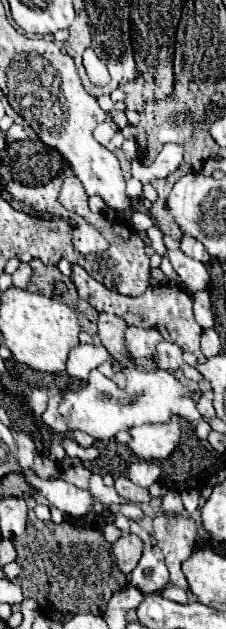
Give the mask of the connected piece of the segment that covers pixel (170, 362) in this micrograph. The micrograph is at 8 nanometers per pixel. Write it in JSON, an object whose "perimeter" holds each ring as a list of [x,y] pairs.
{"perimeter":[[[161,341],[157,345],[155,363],[163,371],[179,371],[181,365],[183,365],[183,351],[181,351],[181,347],[175,345],[175,343],[169,343],[169,341]]]}

